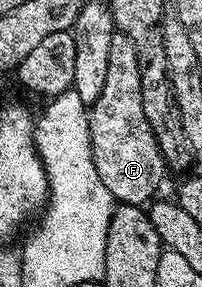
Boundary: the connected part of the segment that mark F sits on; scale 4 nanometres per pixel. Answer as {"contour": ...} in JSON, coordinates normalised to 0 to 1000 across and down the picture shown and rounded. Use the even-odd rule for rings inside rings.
{"contour":[[[564,115],[550,195],[530,206],[530,279],[510,293],[510,321],[490,321],[490,348],[460,355],[436,394],[450,530],[500,648],[584,707],[713,721],[792,655],[827,610],[827,582],[748,460],[748,432],[728,432],[728,404],[708,404],[678,185],[653,139],[609,115]]]}

